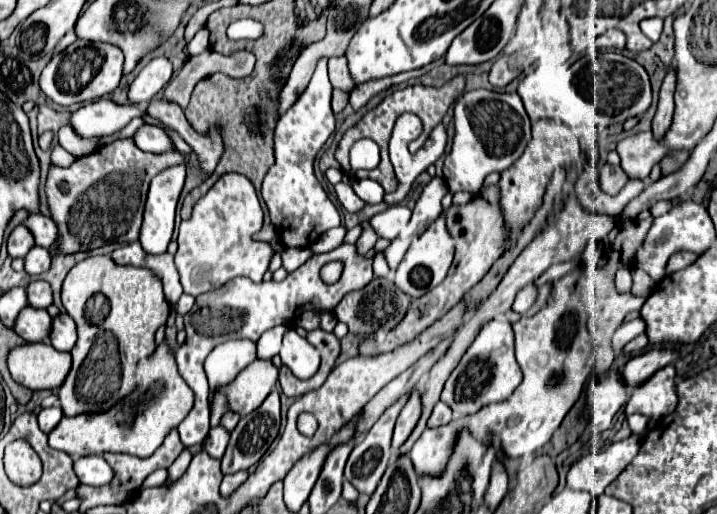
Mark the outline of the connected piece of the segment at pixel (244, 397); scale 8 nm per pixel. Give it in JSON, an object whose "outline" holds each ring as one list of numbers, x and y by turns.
{"outline":[[255,360,223,390,231,394,231,410,241,416,253,412,277,384,277,368,271,360]]}

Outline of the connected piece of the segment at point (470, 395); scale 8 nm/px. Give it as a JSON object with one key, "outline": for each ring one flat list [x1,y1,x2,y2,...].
{"outline":[[491,320,487,322,469,350,463,354,457,368,451,372,445,388,441,392,441,400,453,410,457,416,467,416,477,412,483,404,499,402,511,396,511,392,521,382,521,370,517,368,515,354,513,354,513,330,511,324,505,320]]}

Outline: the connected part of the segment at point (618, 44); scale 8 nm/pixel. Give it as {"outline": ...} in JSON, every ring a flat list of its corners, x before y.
{"outline":[[607,30,599,38,601,48,613,48,613,50,623,50,625,48,625,34,619,30]]}

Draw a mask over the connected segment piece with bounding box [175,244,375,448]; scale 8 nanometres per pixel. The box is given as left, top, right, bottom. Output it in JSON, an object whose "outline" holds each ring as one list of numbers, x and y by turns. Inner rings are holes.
{"outline":[[343,244,327,254,313,254,301,268,291,272,283,282,261,282,255,284,247,278,235,278,227,282,225,286,205,292,195,300,195,306,185,314,185,332,187,340,181,348,177,348,177,364,179,374,187,380,191,390,195,392,195,406,189,412,189,416,177,426,177,432,181,436,181,442,189,446,203,444,207,432,209,432,209,396,211,388,203,370,203,362,209,356,209,352,227,340,253,340,257,342,263,332,277,324,287,324,295,320,301,314,303,306,311,306,315,312,333,312,335,304,351,292,365,288,371,280,375,280,373,274,373,256,359,254,355,244],[329,262,341,262,343,274,335,284,325,284,321,280,321,268]]}

